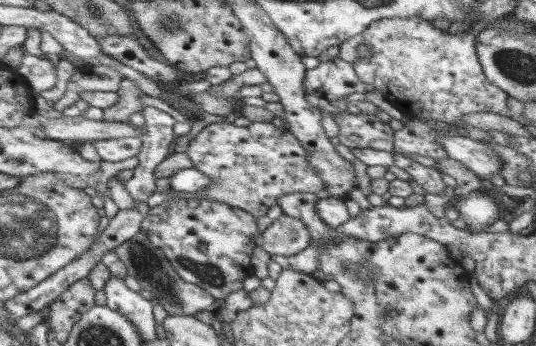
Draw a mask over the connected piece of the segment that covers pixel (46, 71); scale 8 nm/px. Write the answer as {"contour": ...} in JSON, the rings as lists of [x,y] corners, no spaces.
{"contour":[[[23,45],[17,46],[23,48],[23,53],[25,53],[25,55],[23,55],[23,59],[17,66],[16,71],[25,79],[25,83],[27,83],[31,92],[35,95],[40,91],[47,91],[55,87],[55,85],[57,85],[57,74],[55,74],[56,59],[52,57],[49,60],[47,60],[47,58],[41,58],[41,56],[30,54]]]}

